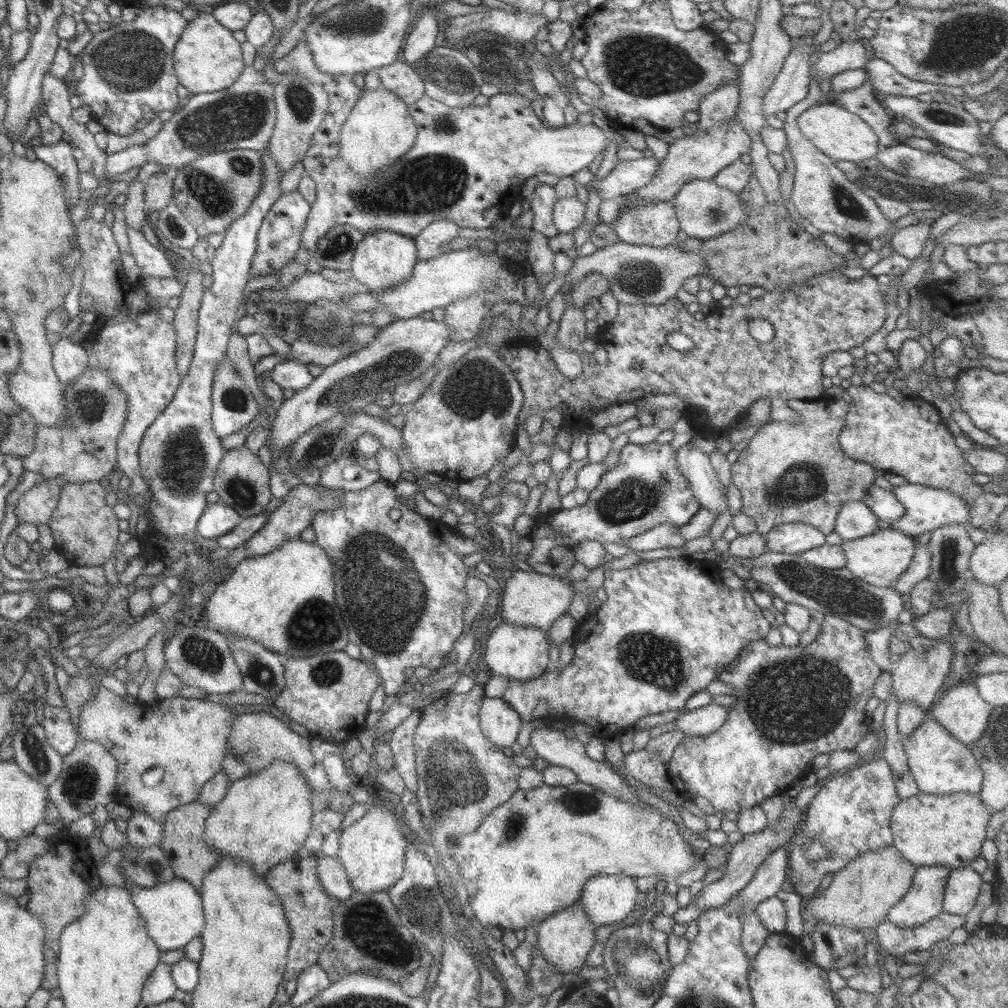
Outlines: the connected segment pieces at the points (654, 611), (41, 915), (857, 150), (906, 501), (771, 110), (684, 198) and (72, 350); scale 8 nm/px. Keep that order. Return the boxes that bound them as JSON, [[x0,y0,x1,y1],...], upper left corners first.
[[483,558,770,735],[25,832,94,990],[795,100,880,162],[889,484,968,538],[761,37,818,118],[672,179,745,240],[50,338,87,386]]

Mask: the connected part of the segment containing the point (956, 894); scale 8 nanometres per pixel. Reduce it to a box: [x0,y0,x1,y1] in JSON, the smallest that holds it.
[941,866,985,916]

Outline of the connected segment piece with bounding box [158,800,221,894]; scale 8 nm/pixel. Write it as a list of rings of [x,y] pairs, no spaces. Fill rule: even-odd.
[[[195,800],[171,810],[161,822],[161,840],[158,847],[169,861],[174,878],[185,879],[199,894],[201,894],[203,875],[215,867],[221,857],[215,849],[211,849],[203,841],[203,826],[211,808],[211,805],[203,805]]]

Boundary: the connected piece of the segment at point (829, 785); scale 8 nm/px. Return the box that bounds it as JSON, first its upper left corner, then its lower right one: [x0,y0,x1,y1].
[785,758,900,900]

